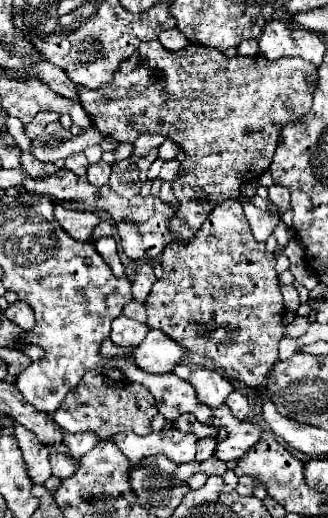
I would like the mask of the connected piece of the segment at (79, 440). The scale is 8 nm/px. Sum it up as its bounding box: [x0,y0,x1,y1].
[62,429,100,459]

